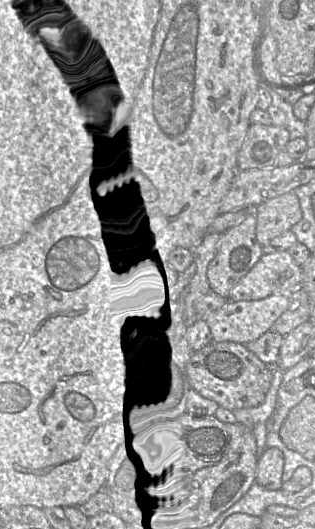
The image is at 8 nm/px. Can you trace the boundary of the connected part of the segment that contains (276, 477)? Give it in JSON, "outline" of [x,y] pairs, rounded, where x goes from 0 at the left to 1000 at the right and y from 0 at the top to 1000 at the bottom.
{"outline":[[[873,845],[822,853],[810,890],[810,913],[848,926],[886,926],[895,917],[902,868],[895,854]]]}

